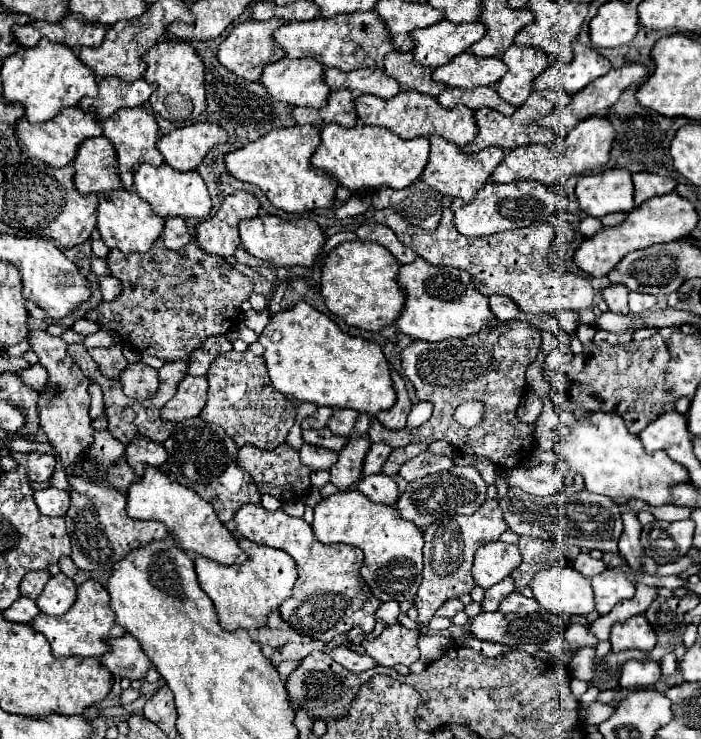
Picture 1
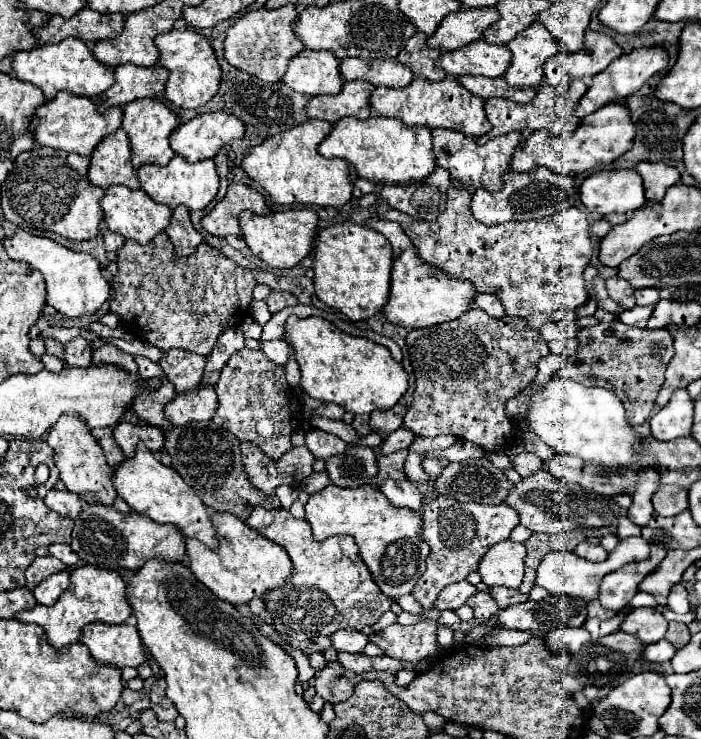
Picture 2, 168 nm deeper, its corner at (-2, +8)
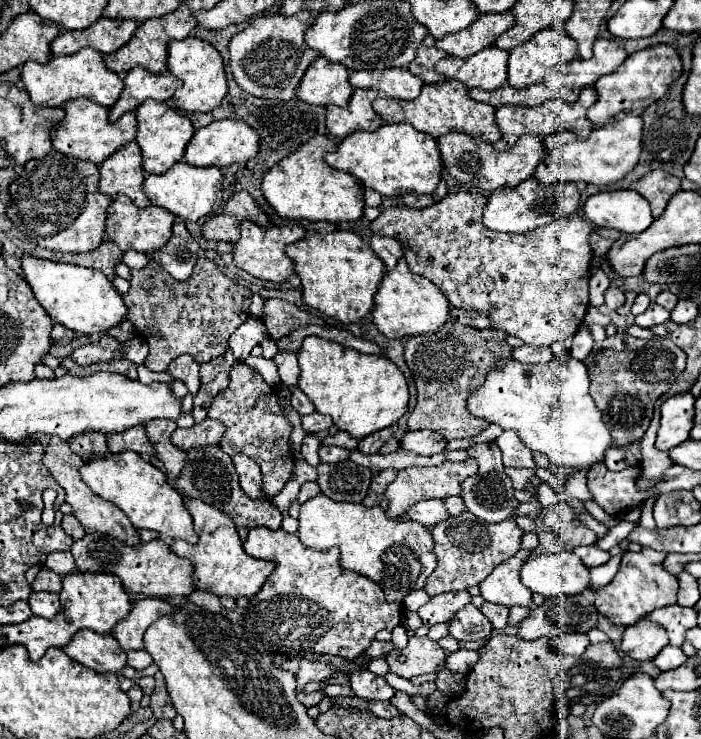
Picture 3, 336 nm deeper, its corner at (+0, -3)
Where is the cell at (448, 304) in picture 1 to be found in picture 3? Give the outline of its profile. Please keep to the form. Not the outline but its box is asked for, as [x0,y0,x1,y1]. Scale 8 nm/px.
[371,258,451,340]

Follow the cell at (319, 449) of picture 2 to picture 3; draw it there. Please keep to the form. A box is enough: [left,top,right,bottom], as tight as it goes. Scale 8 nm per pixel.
[319,446,351,464]

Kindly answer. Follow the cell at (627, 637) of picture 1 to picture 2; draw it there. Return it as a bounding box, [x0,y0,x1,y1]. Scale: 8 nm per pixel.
[621,607,667,645]

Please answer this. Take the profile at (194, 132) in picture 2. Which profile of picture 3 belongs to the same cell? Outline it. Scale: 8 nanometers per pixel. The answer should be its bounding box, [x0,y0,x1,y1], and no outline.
[185,120,259,166]

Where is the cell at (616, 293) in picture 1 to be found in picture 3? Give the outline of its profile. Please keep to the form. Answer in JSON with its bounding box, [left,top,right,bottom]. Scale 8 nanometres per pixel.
[605,288,625,310]

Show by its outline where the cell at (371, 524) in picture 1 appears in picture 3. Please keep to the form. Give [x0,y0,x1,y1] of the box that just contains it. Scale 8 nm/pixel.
[299,494,435,602]

